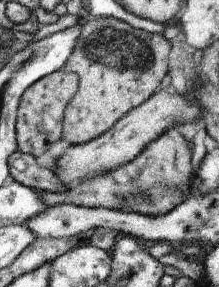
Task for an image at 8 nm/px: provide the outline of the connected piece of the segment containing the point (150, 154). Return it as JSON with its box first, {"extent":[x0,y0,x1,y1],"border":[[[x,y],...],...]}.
{"extent":[36,124,192,216],"border":[[[172,124],[168,130],[160,134],[158,139],[151,141],[136,159],[130,163],[94,178],[86,178],[71,185],[67,192],[47,192],[36,190],[41,199],[48,206],[58,204],[70,204],[85,208],[106,208],[109,210],[122,210],[124,212],[140,212],[147,216],[159,216],[174,209],[178,204],[186,201],[189,197],[189,179],[192,177],[192,143],[178,131],[178,124]]]}

